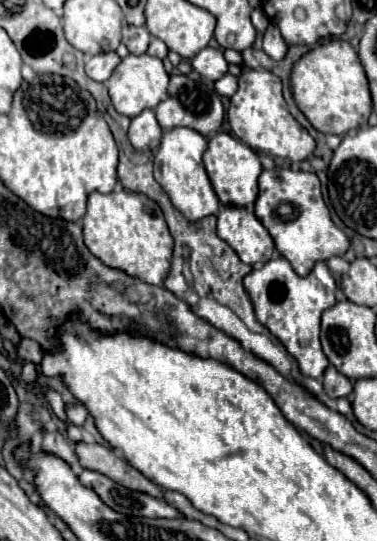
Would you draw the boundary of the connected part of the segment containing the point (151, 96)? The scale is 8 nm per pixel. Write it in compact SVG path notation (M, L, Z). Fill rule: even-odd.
M127 55L117 69L113 71L113 75L107 81L107 89L109 89L109 97L111 103L115 105L117 113L125 115L125 117L137 117L143 109L155 109L161 101L165 101L167 95L167 85L169 85L169 75L163 67L163 61L159 57L151 57L151 55Z

